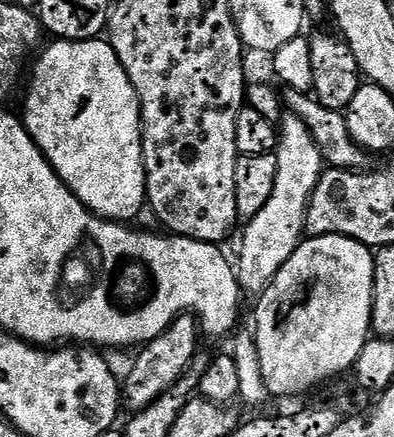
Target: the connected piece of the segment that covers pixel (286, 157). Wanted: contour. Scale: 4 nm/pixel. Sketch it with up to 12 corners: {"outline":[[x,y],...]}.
{"outline":[[301,118],[278,125],[269,202],[242,225],[235,278],[266,293],[305,232],[325,161]]}

